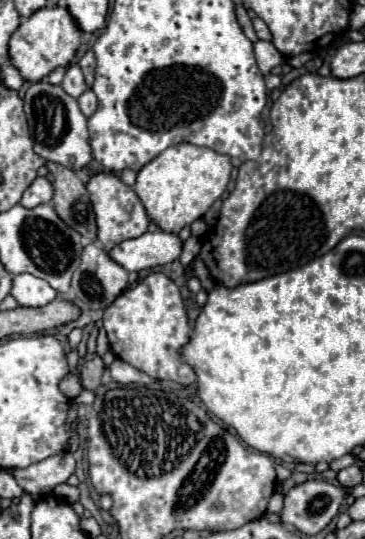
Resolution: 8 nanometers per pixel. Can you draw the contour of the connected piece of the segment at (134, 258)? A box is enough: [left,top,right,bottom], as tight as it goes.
[107,230,183,272]

